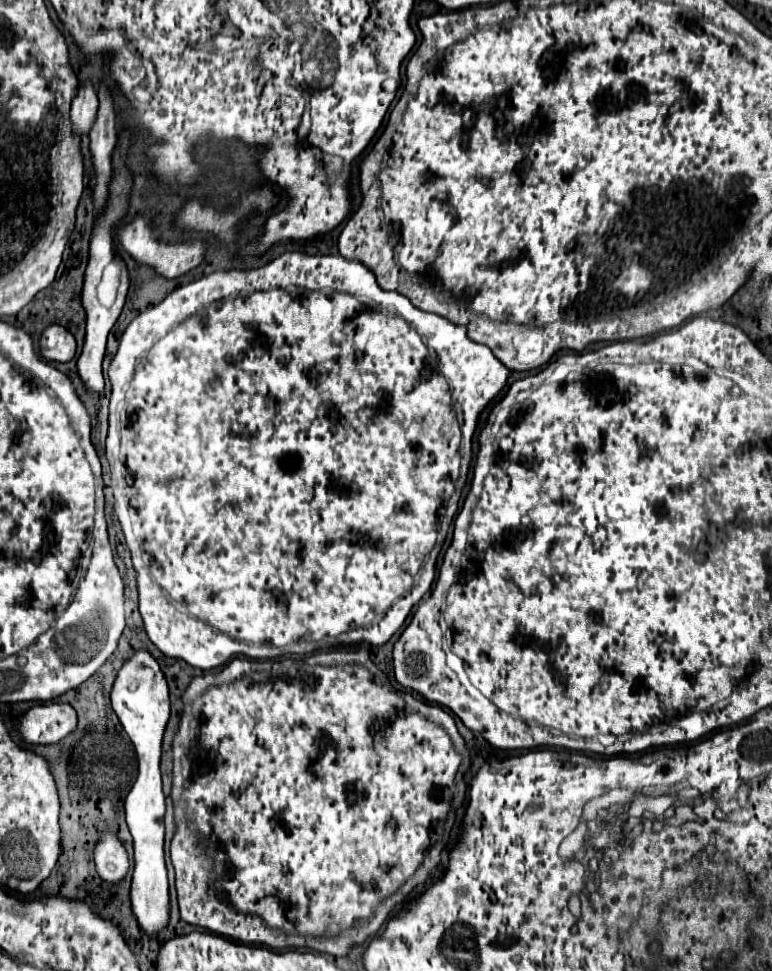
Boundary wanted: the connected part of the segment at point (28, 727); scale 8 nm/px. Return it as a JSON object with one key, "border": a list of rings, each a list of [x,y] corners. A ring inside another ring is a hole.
{"border":[[[38,704],[20,716],[20,734],[26,744],[56,744],[76,728],[76,710],[70,704]]]}

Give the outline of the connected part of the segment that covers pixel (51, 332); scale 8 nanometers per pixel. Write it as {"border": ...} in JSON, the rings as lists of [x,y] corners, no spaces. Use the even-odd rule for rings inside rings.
{"border":[[[48,326],[40,338],[42,356],[52,362],[70,362],[76,354],[76,340],[64,326]]]}

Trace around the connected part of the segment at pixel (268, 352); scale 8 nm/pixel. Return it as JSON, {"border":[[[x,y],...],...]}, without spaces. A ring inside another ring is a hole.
{"border":[[[286,252],[286,254],[278,256],[276,260],[264,264],[260,268],[212,272],[212,274],[204,276],[198,282],[192,282],[192,284],[182,286],[182,288],[176,288],[164,302],[144,310],[124,330],[120,346],[118,346],[118,352],[116,352],[112,364],[109,366],[108,376],[110,382],[112,382],[112,396],[110,396],[109,403],[109,428],[105,456],[109,462],[112,482],[114,482],[112,484],[113,496],[116,500],[114,502],[114,512],[116,512],[118,520],[120,520],[122,532],[124,532],[128,548],[132,552],[133,566],[136,568],[136,584],[138,584],[138,594],[140,594],[140,614],[142,614],[144,628],[148,632],[148,638],[156,644],[156,648],[164,656],[184,660],[186,664],[190,664],[194,668],[200,668],[200,670],[212,670],[212,668],[224,666],[230,660],[230,656],[234,656],[234,654],[240,654],[240,656],[246,656],[249,659],[262,660],[288,654],[304,656],[310,654],[310,652],[322,650],[322,648],[358,646],[360,642],[368,642],[370,646],[382,646],[400,630],[400,626],[408,618],[412,606],[416,602],[420,602],[420,598],[432,586],[438,552],[442,548],[442,546],[436,546],[438,526],[442,530],[448,530],[448,520],[442,520],[442,518],[444,518],[444,512],[446,512],[446,504],[448,504],[454,493],[454,482],[460,478],[461,456],[462,472],[468,474],[470,460],[472,460],[472,434],[474,434],[476,424],[478,424],[478,414],[502,392],[502,388],[508,382],[510,370],[492,354],[490,348],[470,340],[468,338],[468,330],[464,326],[452,324],[450,320],[446,320],[446,318],[442,318],[438,314],[422,312],[420,308],[412,306],[412,302],[406,296],[402,296],[398,292],[382,290],[376,284],[374,274],[364,264],[360,264],[356,260],[346,260],[342,256],[308,256],[308,254],[300,254],[300,252]],[[458,408],[462,410],[462,426],[460,426],[458,414],[456,414]],[[460,428],[462,428],[462,449],[458,449]]]}

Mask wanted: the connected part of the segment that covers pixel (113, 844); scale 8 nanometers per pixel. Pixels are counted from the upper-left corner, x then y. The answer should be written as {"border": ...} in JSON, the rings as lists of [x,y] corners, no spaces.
{"border":[[[110,832],[100,834],[100,842],[96,844],[96,850],[94,850],[94,860],[96,860],[96,870],[100,878],[110,884],[118,884],[128,874],[128,868],[130,868],[128,854],[122,842]]]}

